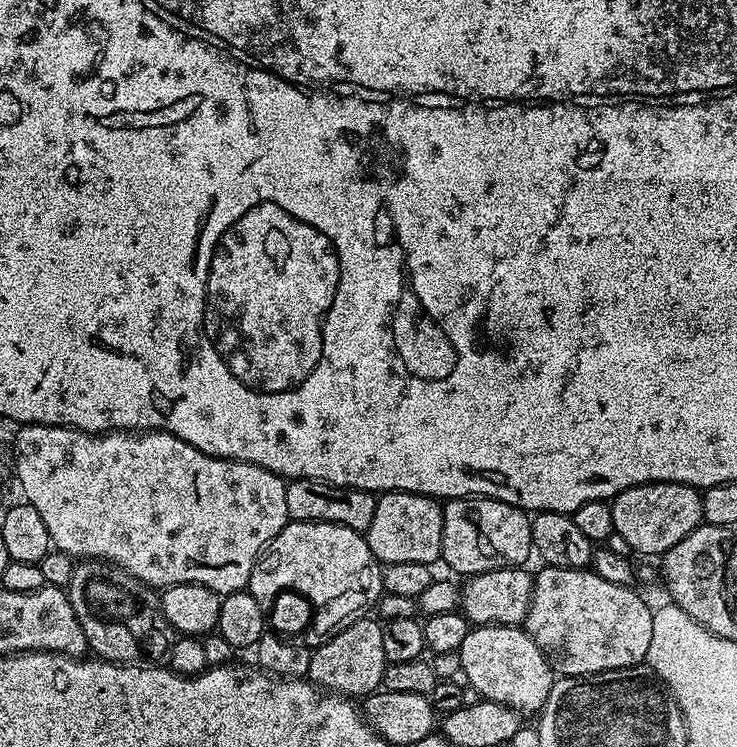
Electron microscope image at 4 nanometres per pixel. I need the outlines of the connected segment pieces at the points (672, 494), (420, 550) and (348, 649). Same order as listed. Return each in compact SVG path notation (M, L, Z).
M639 484L627 488L610 501L614 532L622 534L622 538L630 542L633 553L641 552L644 558L663 557L665 552L678 546L686 534L700 527L704 518L703 501L703 495L697 489L685 484Z
M385 492L377 499L374 518L366 533L370 550L384 566L394 562L435 565L442 550L443 517L444 509L439 499L417 492Z
M356 618L345 623L339 630L333 631L324 643L312 649L307 679L317 689L345 698L363 698L371 696L383 685L389 662L386 650L382 650L382 624L376 618L364 619L368 618Z

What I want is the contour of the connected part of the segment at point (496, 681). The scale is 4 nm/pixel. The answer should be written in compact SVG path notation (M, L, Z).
M482 624L466 634L459 650L463 679L478 690L481 698L515 708L521 714L539 713L552 689L554 673L523 627L511 624Z

